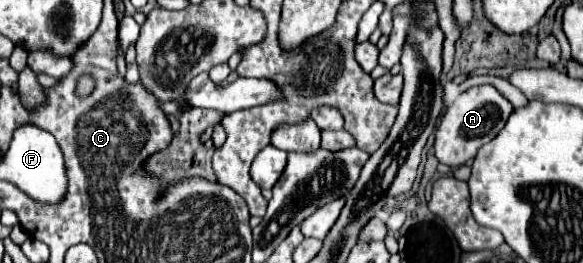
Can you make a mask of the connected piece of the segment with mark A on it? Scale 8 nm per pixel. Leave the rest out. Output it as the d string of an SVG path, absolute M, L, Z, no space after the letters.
M481 84L465 90L451 108L445 110L439 130L435 134L435 156L439 162L453 168L467 164L475 158L477 150L493 140L505 126L507 118L513 112L513 104L491 84Z

